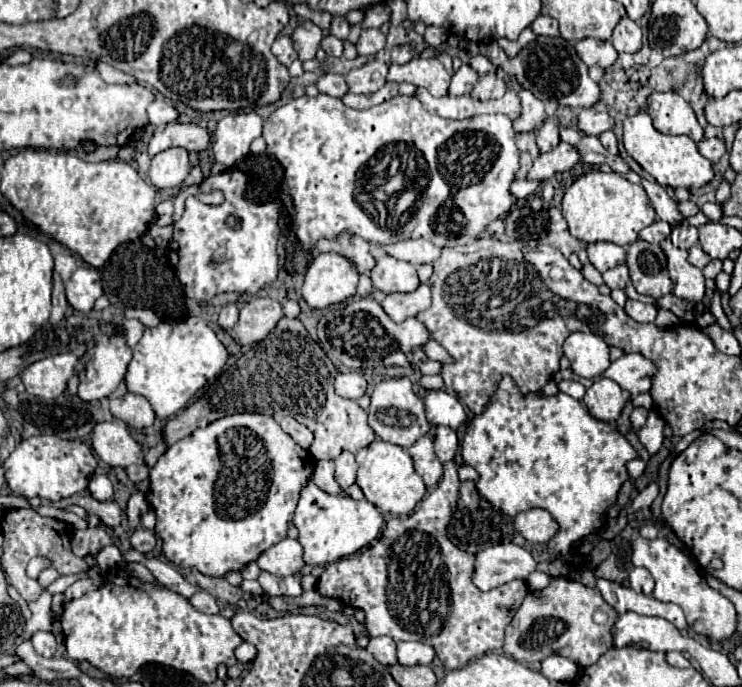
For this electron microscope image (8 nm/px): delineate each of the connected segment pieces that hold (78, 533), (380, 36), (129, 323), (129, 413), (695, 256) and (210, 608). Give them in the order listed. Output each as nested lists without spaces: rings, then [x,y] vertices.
[[[104,525],[88,527],[88,529],[76,529],[72,535],[72,551],[80,557],[94,555],[94,551],[100,551],[108,543],[118,543],[110,531]]]
[[[362,29],[362,35],[356,43],[356,49],[360,55],[376,55],[384,49],[386,37],[380,29]]]
[[[126,319],[126,321],[122,323],[122,327],[124,327],[124,335],[126,335],[128,345],[134,347],[134,345],[140,341],[142,333],[144,333],[144,325],[142,325],[138,319]]]
[[[126,393],[120,399],[110,399],[110,411],[116,419],[128,423],[134,429],[146,429],[154,425],[156,413],[142,395]]]
[[[694,245],[690,251],[688,251],[688,261],[698,267],[698,269],[704,269],[708,263],[710,263],[710,257],[702,251],[700,245]]]
[[[198,591],[198,593],[194,593],[194,595],[190,597],[190,603],[194,605],[194,609],[198,609],[198,611],[202,611],[202,613],[206,613],[206,615],[214,615],[214,613],[218,613],[216,599],[214,599],[210,593],[206,593],[206,591]]]

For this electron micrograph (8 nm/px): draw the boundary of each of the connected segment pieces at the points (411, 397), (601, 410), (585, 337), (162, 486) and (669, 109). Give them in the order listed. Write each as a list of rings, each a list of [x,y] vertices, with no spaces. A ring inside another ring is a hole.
[[[408,377],[382,379],[374,387],[374,393],[370,395],[370,407],[368,407],[368,425],[382,441],[400,447],[410,447],[414,441],[418,441],[422,435],[430,431],[430,423],[424,417],[424,403],[412,391],[412,383]]]
[[[598,377],[588,389],[582,399],[590,415],[602,421],[616,421],[624,403],[626,403],[626,393],[620,389],[618,383],[606,377]]]
[[[572,333],[564,343],[564,355],[572,363],[572,371],[578,377],[594,379],[610,367],[608,345],[594,333]]]
[[[236,413],[204,429],[196,429],[192,435],[170,445],[150,471],[148,501],[156,511],[154,531],[162,539],[162,553],[174,565],[194,567],[212,577],[240,571],[286,537],[286,527],[294,517],[300,489],[310,479],[312,471],[314,459],[310,459],[310,453],[296,445],[268,415]],[[214,479],[218,479],[218,511],[214,511]]]
[[[674,91],[652,93],[648,97],[648,115],[654,127],[666,135],[688,135],[696,143],[704,139],[704,129],[696,121],[692,107]]]

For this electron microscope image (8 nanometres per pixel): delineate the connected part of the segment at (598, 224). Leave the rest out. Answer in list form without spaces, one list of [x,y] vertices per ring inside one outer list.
[[[592,171],[578,177],[564,193],[562,213],[570,225],[570,235],[586,241],[608,241],[626,247],[638,239],[638,233],[656,221],[656,211],[642,185],[630,183],[622,173]]]

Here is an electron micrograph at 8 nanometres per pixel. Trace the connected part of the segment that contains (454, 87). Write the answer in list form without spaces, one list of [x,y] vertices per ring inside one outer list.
[[[462,65],[454,75],[452,75],[452,83],[450,83],[450,89],[448,89],[448,95],[450,97],[456,97],[456,95],[468,95],[474,87],[474,83],[478,81],[478,73],[472,71],[468,65]]]

